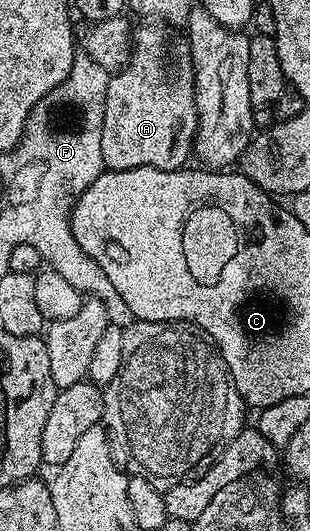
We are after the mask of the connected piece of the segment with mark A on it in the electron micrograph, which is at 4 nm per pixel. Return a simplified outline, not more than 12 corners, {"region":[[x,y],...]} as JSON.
{"region":[[133,30],[108,83],[106,169],[181,169],[198,130],[190,42]]}

